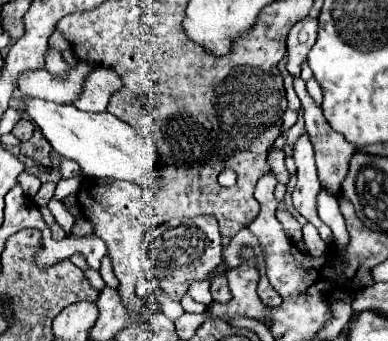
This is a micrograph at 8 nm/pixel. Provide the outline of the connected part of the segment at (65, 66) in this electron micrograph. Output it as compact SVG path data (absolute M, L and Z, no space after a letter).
M48 50L48 58L46 58L46 70L54 76L54 78L64 78L74 66L70 66L62 56L60 52L56 50Z

